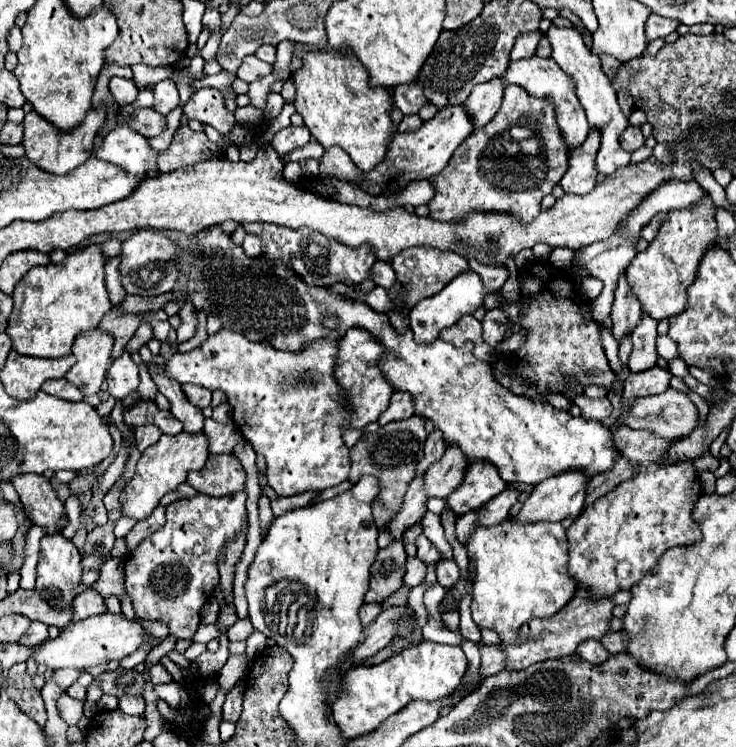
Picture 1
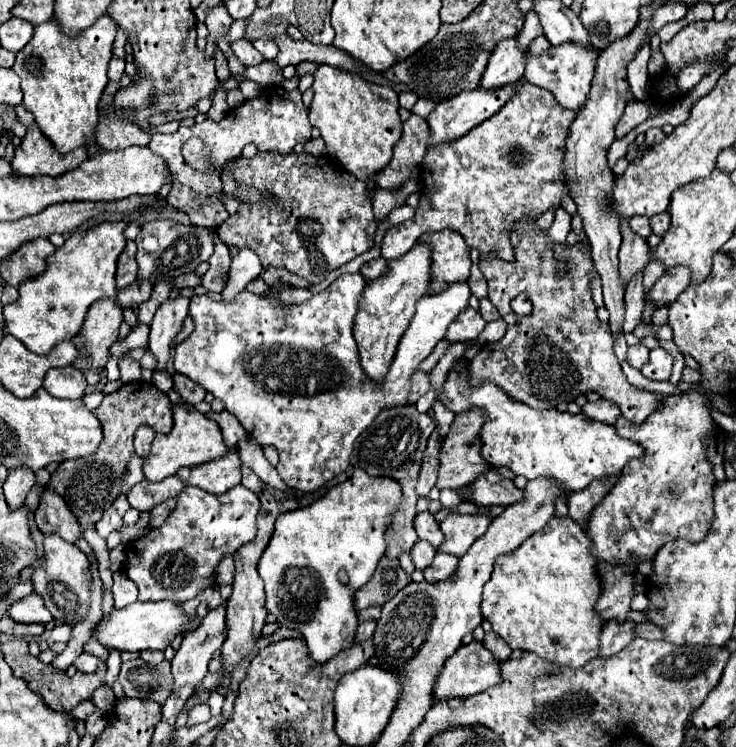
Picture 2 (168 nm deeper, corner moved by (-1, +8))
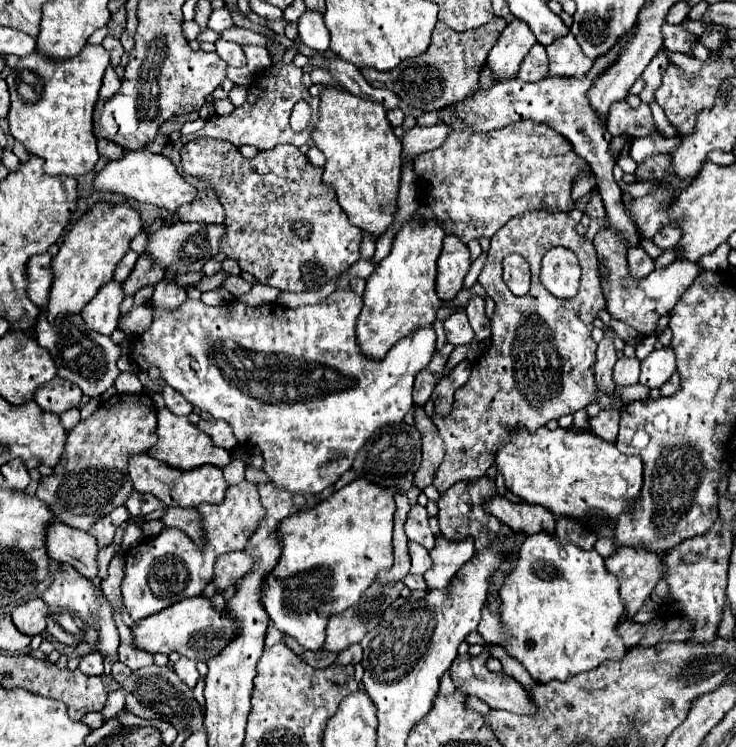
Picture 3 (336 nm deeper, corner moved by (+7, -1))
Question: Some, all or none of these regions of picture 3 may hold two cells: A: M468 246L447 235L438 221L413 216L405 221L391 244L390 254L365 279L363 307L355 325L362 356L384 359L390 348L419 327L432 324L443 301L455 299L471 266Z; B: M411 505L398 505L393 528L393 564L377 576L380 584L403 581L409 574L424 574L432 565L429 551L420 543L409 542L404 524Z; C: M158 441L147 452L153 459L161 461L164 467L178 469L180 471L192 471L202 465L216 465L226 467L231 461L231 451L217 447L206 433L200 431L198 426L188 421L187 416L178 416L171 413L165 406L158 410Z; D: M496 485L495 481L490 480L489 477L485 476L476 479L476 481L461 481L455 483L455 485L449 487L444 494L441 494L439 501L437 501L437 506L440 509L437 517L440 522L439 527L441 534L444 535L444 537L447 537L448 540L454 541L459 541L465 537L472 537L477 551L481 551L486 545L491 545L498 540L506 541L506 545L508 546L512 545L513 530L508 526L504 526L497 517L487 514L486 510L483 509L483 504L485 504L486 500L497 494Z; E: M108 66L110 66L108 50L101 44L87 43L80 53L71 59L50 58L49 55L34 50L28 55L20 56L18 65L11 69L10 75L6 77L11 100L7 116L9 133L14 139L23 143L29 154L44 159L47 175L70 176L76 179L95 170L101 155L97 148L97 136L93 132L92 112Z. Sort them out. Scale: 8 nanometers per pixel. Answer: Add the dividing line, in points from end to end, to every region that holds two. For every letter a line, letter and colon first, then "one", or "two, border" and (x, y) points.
A: two, border (446, 233), (443, 236), (439, 255), (436, 259), (434, 280), (436, 295), (442, 302)
B: two, border (409, 542), (410, 558), (409, 573)
C: one
D: one
E: one

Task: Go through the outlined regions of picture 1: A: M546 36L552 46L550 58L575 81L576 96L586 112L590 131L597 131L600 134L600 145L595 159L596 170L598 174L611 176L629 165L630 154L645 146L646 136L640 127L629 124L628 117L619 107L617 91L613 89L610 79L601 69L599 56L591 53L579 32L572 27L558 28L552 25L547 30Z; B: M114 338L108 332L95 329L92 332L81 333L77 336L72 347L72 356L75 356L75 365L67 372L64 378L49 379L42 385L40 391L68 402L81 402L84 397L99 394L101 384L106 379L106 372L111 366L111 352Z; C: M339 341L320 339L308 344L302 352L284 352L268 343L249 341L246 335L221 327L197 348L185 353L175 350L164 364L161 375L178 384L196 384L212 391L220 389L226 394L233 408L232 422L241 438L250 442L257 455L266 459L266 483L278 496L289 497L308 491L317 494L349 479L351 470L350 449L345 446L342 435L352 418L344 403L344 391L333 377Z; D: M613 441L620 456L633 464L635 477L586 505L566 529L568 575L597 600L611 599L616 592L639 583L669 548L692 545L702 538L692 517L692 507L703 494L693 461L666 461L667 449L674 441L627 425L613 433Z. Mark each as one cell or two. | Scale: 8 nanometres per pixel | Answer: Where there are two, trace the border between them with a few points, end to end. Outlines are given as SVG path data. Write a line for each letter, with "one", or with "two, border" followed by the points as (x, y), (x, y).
A: two, border (630, 125), (618, 138), (620, 145), (629, 155)
B: two, border (64, 378), (72, 383), (84, 396)
C: one
D: one

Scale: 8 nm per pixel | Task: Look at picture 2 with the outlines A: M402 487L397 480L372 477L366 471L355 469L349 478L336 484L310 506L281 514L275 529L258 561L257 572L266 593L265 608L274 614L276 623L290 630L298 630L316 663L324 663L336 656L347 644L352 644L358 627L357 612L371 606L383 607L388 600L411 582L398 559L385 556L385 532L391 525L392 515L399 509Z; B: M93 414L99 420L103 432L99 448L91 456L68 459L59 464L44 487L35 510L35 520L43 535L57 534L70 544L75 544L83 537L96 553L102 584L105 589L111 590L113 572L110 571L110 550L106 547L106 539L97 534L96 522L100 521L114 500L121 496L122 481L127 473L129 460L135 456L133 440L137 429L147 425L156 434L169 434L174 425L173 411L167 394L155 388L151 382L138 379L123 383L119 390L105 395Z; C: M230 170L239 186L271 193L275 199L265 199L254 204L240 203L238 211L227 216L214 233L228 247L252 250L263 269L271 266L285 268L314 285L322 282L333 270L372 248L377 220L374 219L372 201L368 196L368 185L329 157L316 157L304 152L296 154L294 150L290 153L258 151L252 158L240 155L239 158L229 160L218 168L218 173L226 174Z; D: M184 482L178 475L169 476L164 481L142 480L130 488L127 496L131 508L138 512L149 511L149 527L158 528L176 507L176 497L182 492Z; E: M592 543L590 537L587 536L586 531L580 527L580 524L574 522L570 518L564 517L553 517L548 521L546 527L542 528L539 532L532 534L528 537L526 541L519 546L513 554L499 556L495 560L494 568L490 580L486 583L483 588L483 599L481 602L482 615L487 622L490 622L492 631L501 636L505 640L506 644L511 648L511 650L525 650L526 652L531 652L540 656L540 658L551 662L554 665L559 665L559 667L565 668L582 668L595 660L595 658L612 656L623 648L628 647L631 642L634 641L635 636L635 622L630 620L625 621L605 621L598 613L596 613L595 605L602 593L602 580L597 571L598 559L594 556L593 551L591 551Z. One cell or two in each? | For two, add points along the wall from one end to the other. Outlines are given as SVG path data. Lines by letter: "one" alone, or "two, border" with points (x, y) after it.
A: two, border (384, 554), (378, 560), (367, 582), (353, 594), (353, 607), (357, 611)
B: two, border (45, 489), (54, 491), (63, 500), (79, 522), (83, 536)
C: one
D: two, border (175, 499), (172, 497), (165, 499), (148, 510)
E: two, border (606, 622), (602, 626), (599, 636), (599, 656)

